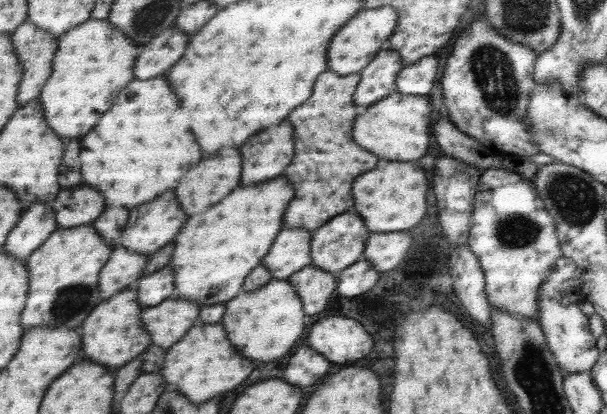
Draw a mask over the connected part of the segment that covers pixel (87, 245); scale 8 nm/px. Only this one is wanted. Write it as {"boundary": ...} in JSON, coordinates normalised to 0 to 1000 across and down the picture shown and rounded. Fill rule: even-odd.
{"boundary":[[[137,541],[120,551],[92,551],[81,575],[43,628],[48,657],[44,734],[35,758],[41,797],[64,787],[110,787],[127,792],[170,720],[163,705],[163,659],[180,628],[186,594],[180,594],[153,551]]]}

